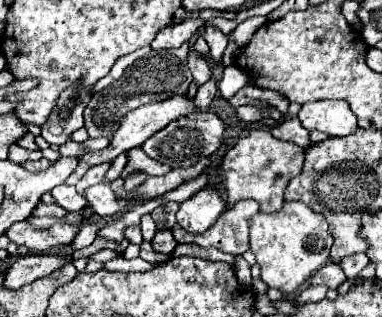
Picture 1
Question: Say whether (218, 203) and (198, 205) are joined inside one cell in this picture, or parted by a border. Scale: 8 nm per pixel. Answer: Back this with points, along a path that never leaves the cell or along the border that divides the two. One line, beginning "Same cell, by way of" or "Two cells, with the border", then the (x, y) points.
Same cell, by way of (208, 208)

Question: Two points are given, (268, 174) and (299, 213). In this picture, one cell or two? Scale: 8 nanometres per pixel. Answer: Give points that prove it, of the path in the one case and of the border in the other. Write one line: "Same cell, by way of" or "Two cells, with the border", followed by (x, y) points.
Two cells, with the border (259, 212), (275, 213), (281, 211), (285, 200)

